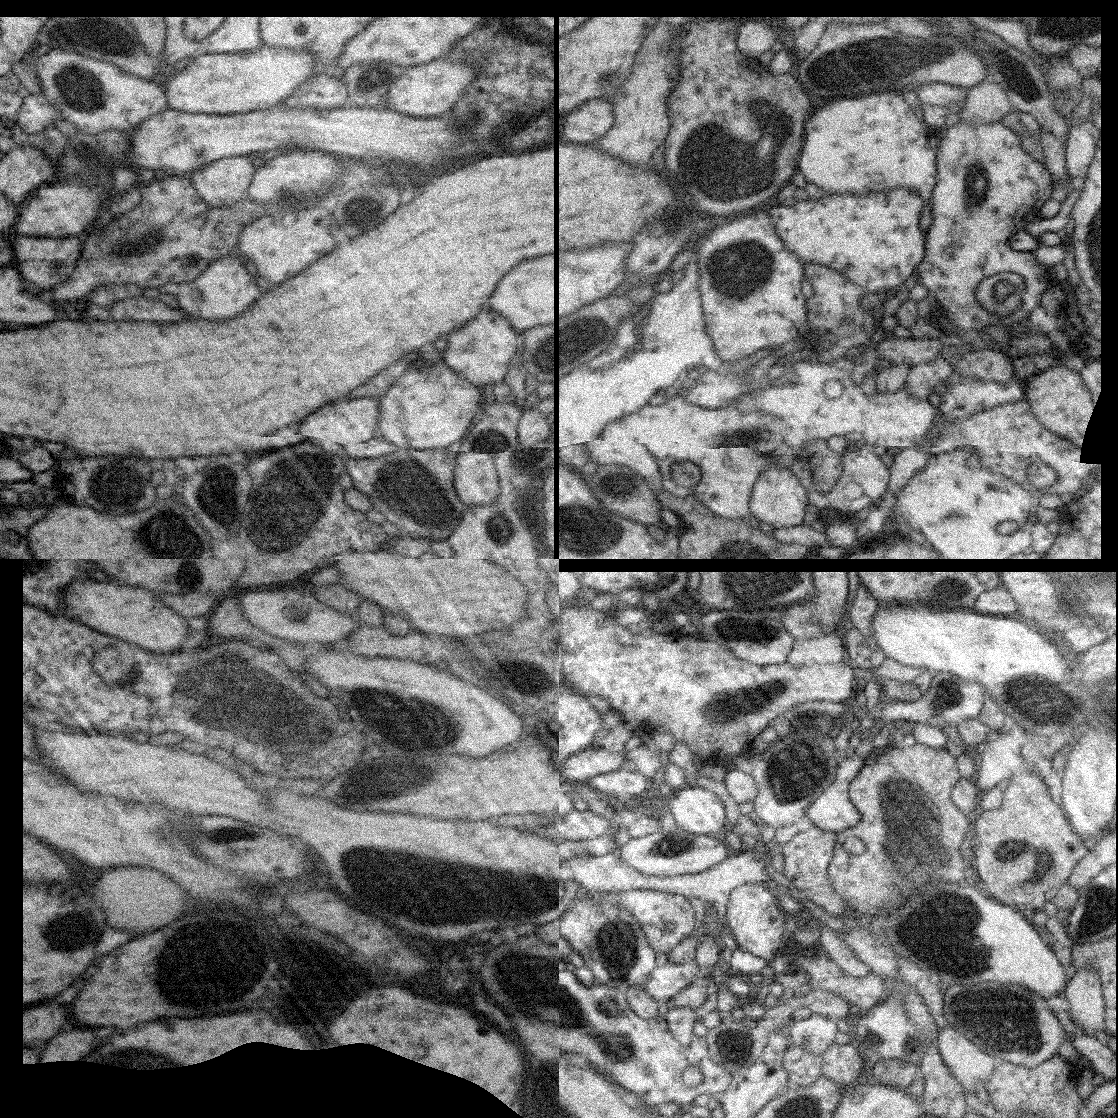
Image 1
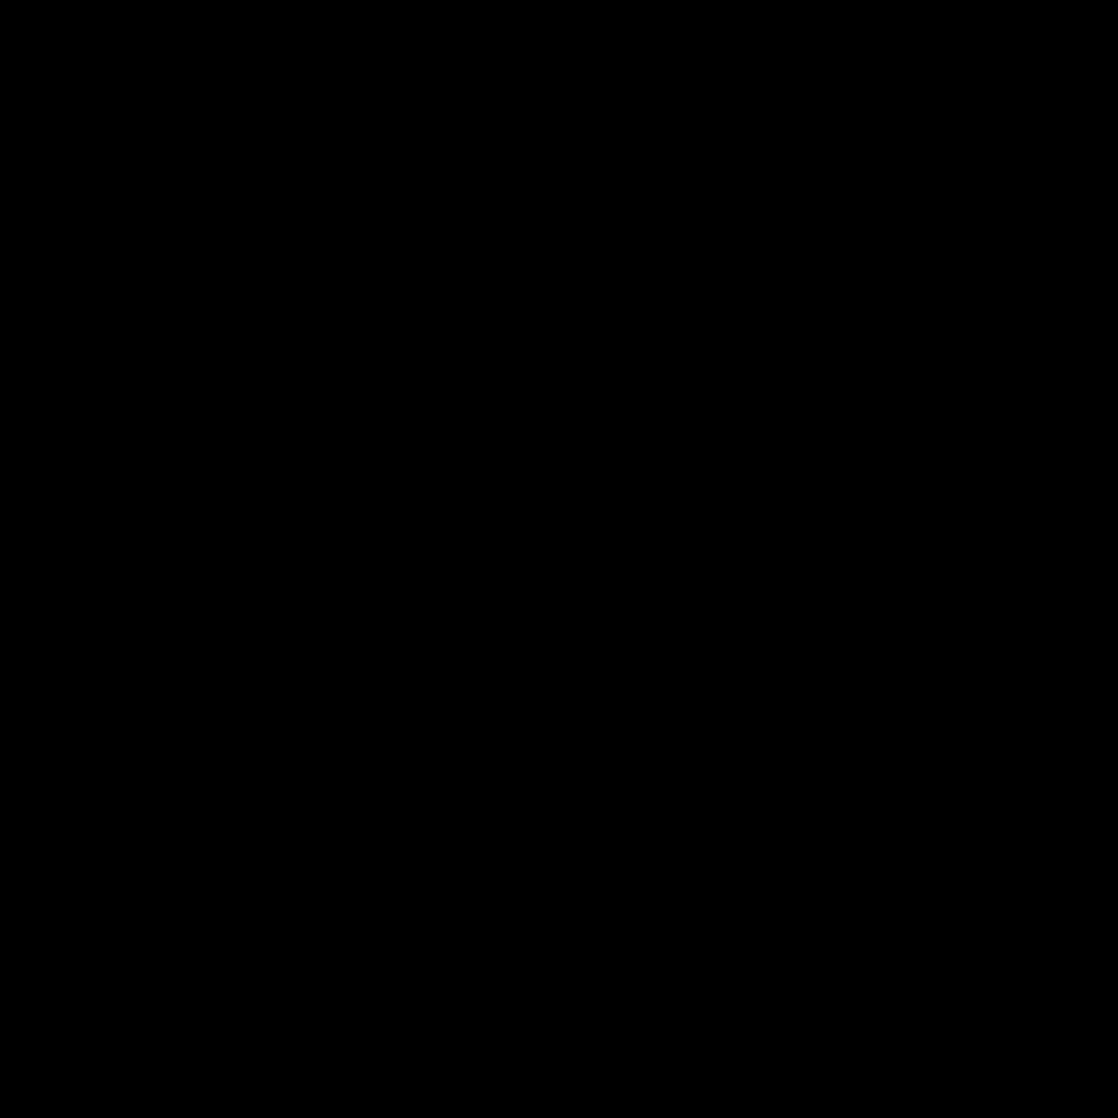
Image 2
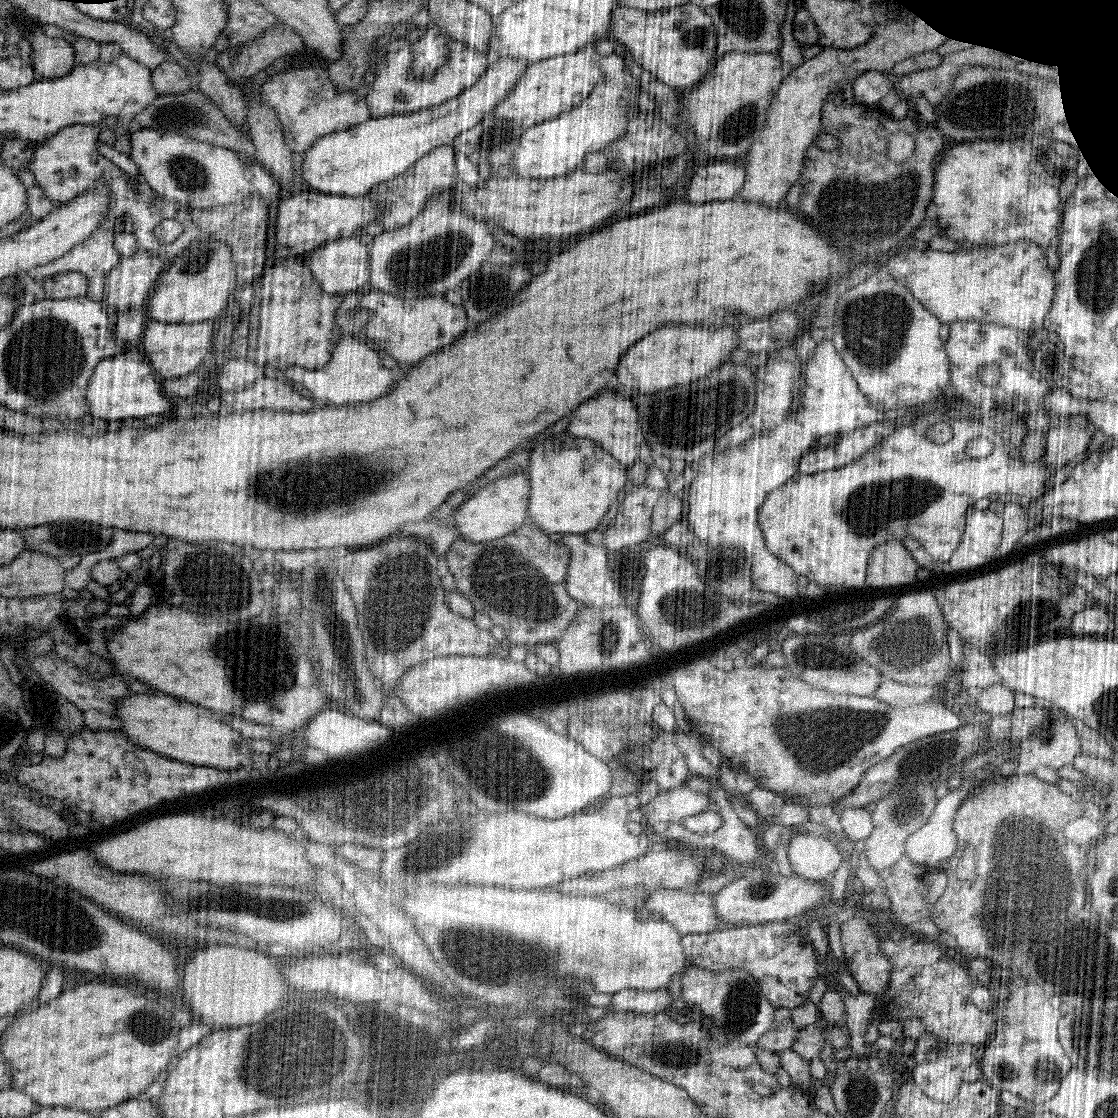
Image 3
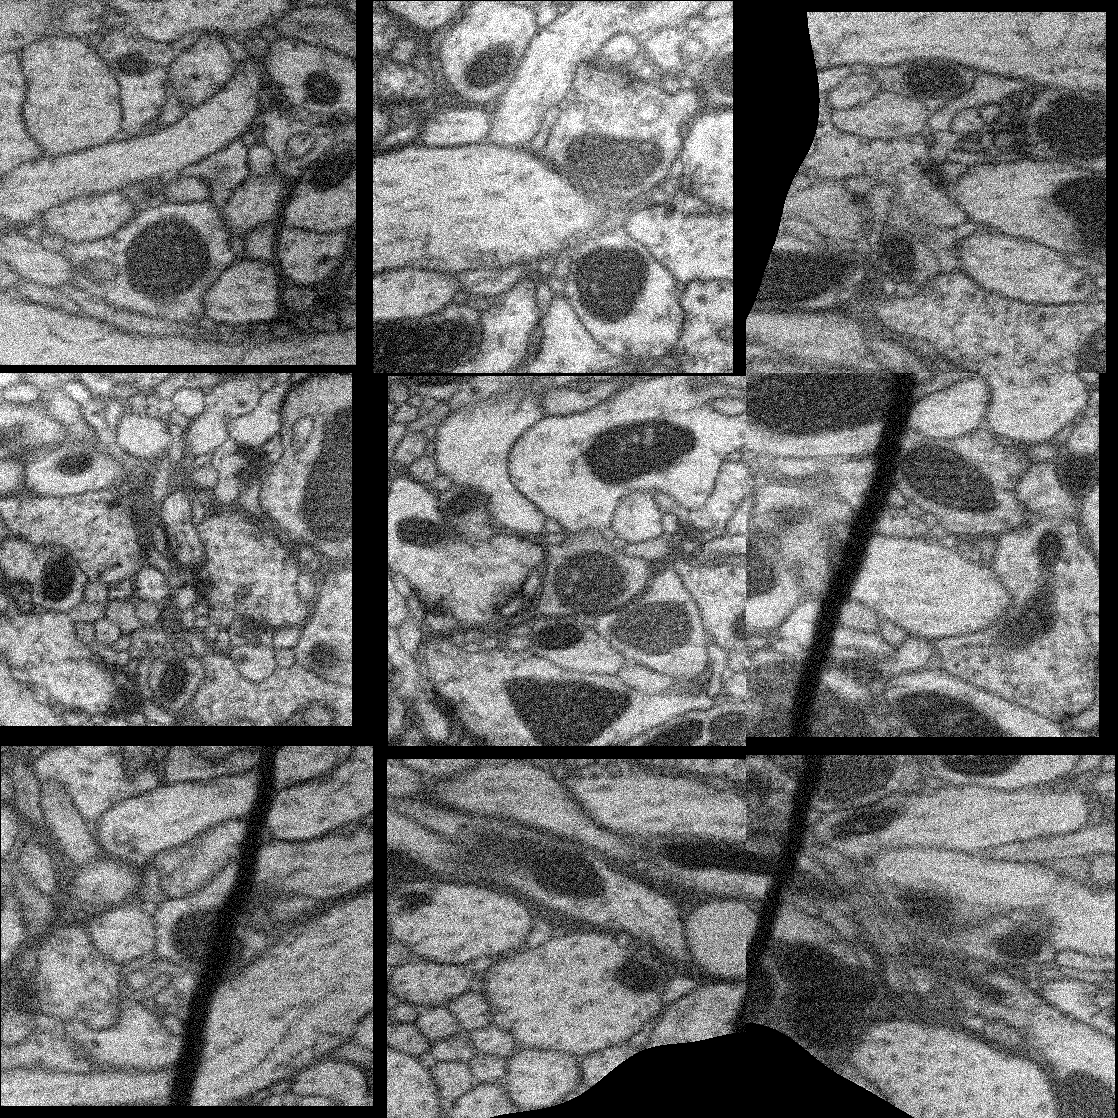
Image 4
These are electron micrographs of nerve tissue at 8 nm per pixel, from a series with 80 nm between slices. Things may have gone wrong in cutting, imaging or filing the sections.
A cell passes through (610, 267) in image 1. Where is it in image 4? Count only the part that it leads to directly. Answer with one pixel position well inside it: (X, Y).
(409, 294)

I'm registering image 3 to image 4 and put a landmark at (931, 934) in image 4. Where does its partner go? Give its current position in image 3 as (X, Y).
(485, 984)

